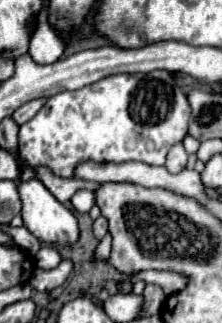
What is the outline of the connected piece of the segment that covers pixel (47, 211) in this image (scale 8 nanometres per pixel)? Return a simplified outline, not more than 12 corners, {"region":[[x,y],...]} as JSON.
{"region":[[38,179],[16,181],[24,227],[46,245],[78,239],[78,221]]}

